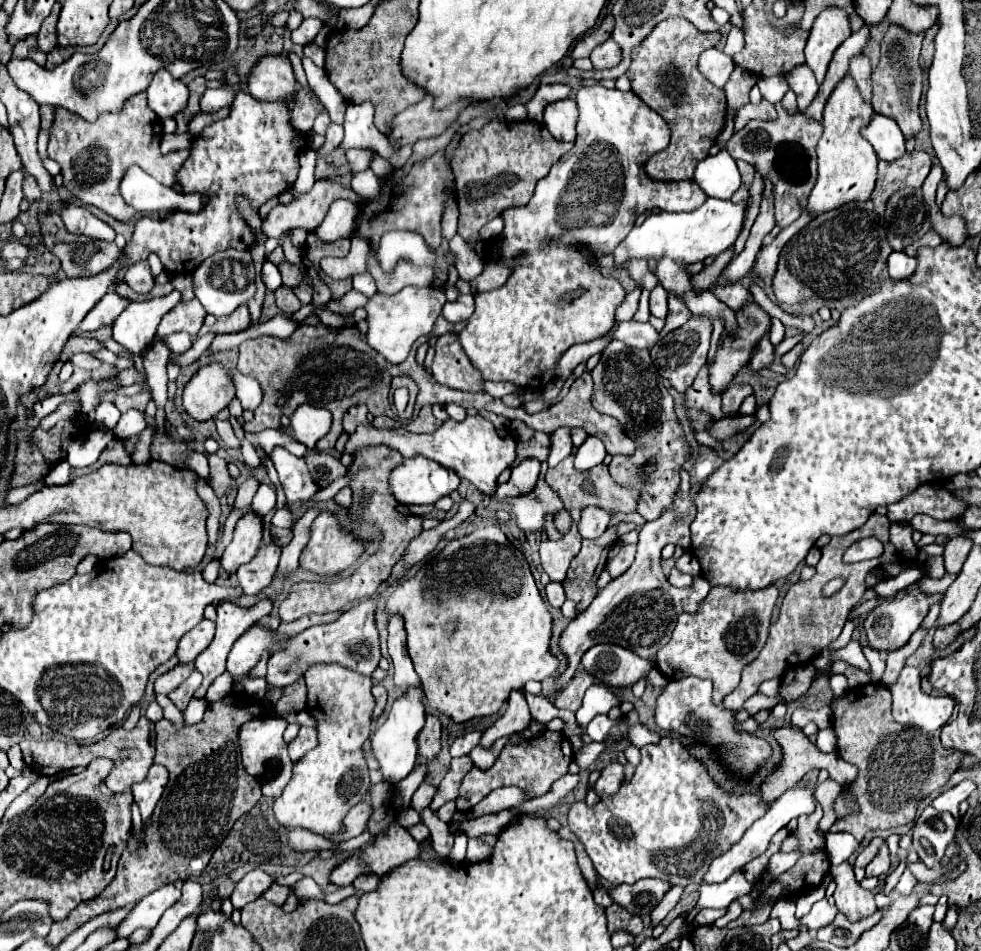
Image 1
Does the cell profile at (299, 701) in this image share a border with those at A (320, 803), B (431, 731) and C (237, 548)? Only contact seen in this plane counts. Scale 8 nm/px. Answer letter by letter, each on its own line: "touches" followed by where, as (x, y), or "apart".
A: touches (306, 692)
B: apart
C: apart

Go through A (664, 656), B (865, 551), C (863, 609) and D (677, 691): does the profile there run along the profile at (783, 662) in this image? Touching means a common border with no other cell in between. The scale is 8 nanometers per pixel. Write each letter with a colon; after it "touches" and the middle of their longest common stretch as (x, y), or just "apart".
A: touches (747, 664)
B: touches (867, 559)
C: touches (851, 610)
D: touches (725, 708)

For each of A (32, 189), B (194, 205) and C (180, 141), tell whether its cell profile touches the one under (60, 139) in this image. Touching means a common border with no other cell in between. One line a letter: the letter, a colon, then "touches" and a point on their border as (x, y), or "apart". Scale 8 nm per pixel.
A: apart
B: touches (144, 171)
C: touches (168, 151)

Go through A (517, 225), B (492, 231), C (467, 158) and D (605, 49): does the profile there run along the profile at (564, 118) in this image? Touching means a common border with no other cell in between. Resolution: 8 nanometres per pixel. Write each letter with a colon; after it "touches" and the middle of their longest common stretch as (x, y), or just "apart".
A: touches (577, 118)
B: apart
C: touches (553, 136)
D: apart

